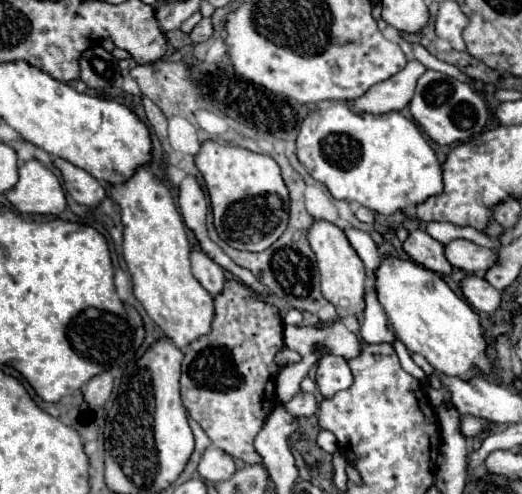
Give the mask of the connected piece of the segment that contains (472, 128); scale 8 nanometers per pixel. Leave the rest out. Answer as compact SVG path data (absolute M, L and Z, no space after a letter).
M427 69L419 77L415 95L409 103L409 111L413 119L421 125L421 129L439 145L453 145L477 137L485 129L489 119L483 95L473 85L451 79L449 75L431 69Z

